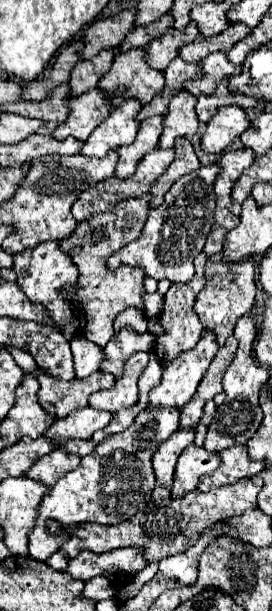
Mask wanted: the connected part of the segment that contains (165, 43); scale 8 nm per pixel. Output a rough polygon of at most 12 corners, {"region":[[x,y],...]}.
{"region":[[192,22],[182,32],[168,28],[144,48],[146,62],[164,70],[178,48],[200,36]]}

